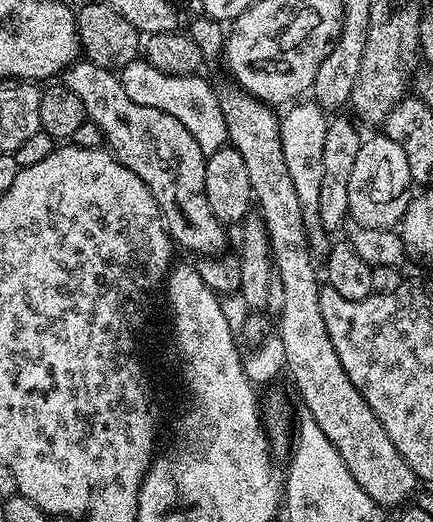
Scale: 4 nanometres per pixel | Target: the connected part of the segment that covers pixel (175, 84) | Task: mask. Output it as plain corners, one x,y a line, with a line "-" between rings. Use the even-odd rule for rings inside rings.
146,60
130,62
128,66
123,67
119,74
121,84
128,90
127,95
129,100
133,100
133,104
143,102
145,108
157,108
161,112
169,112
177,120
184,120
185,118
183,106
179,103
183,98
182,90
191,90
192,96
199,98
200,108
211,110
211,114
195,114
192,118
186,119
189,132
193,132
197,144
201,144
203,153
209,155
213,151
221,149
222,146
228,145
227,129
225,128
225,116
221,116
218,93
214,89
210,90
206,80
199,77
195,74
173,76
169,72
161,72
161,68
153,68
153,64
149,64

